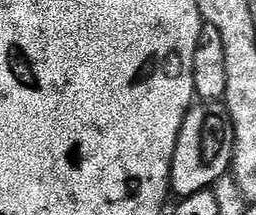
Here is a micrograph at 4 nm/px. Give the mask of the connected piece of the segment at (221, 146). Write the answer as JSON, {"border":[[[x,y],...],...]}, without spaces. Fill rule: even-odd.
{"border":[[[199,101],[190,107],[184,116],[184,124],[180,128],[180,136],[176,140],[176,152],[170,169],[170,188],[179,199],[196,196],[196,192],[204,192],[213,188],[220,179],[231,173],[234,164],[234,125],[230,123],[230,113],[222,102]]]}

